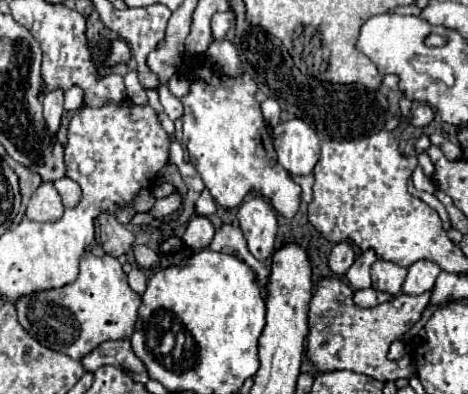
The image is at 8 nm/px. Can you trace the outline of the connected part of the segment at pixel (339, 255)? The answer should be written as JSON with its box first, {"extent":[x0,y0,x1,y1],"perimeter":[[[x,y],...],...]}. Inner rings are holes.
{"extent":[328,242,354,276],"perimeter":[[[346,242],[336,244],[336,246],[332,248],[330,256],[328,256],[328,266],[330,266],[330,270],[332,270],[334,274],[338,274],[338,276],[344,276],[344,274],[348,272],[348,268],[352,266],[352,262],[354,262],[354,250],[352,250],[352,246],[346,244]]]}

